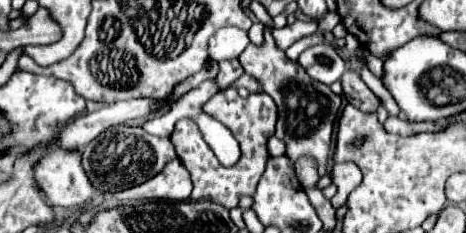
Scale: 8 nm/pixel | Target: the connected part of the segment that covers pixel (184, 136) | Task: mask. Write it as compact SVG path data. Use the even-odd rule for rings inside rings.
M220 90L218 94L214 94L204 106L202 110L212 116L214 120L222 122L232 134L234 138L238 140L240 144L240 160L230 166L230 168L224 168L214 152L210 150L210 146L202 140L200 136L200 130L196 126L194 120L190 118L184 118L184 120L178 120L176 122L176 128L170 136L172 144L176 146L176 154L178 158L182 160L182 164L186 166L186 170L190 172L192 176L192 184L194 184L194 190L192 190L192 200L212 200L228 210L236 208L238 206L238 200L242 196L252 196L256 192L256 184L262 176L262 170L266 166L266 160L268 160L268 138L274 134L274 126L276 126L276 106L274 106L274 100L268 96L268 94L250 94L248 98L240 98L236 90Z

